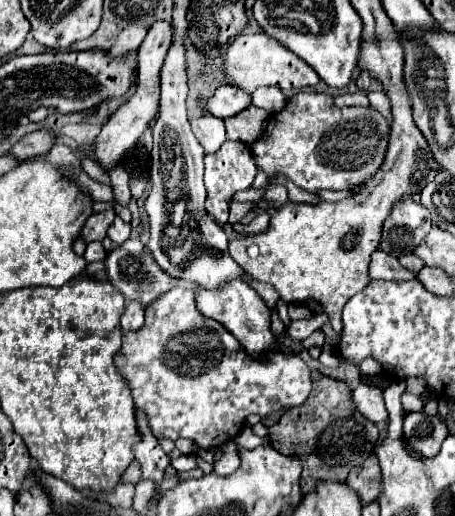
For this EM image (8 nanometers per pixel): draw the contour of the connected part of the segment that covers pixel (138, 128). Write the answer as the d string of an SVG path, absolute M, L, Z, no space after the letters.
M156 22L148 30L148 36L138 50L138 82L136 82L134 96L110 116L108 124L102 126L96 138L96 160L102 164L102 168L112 170L130 150L134 150L138 138L150 126L150 120L156 116L158 102L160 102L160 70L170 44L172 44L172 24Z

